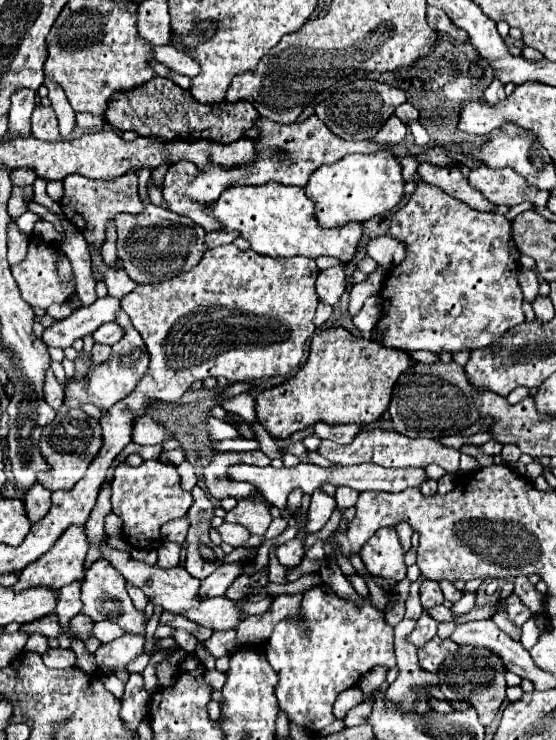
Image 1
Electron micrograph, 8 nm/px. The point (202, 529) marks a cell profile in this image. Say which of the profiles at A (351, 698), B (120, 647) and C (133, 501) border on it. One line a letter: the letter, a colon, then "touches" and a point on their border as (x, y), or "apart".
A: apart
B: apart
C: touches (190, 504)

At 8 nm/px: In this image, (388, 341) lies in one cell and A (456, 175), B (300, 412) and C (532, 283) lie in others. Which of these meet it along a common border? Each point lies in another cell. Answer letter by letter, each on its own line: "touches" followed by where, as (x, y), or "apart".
A: touches (454, 197)
B: touches (389, 347)
C: touches (520, 285)

